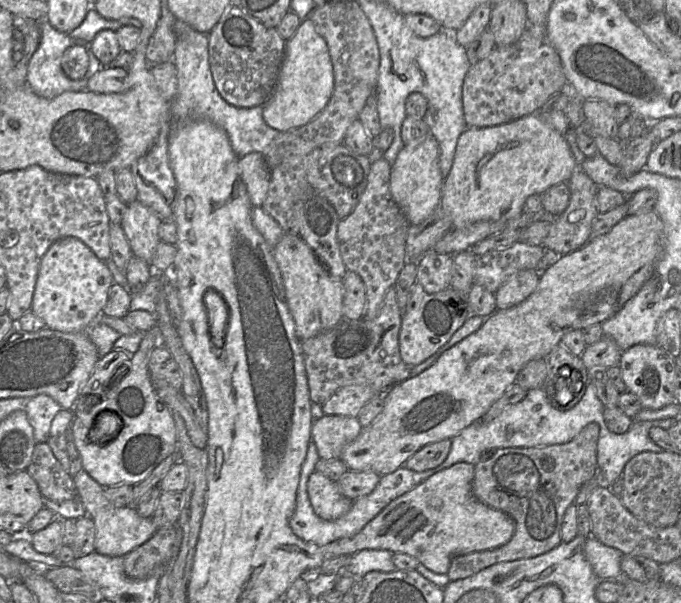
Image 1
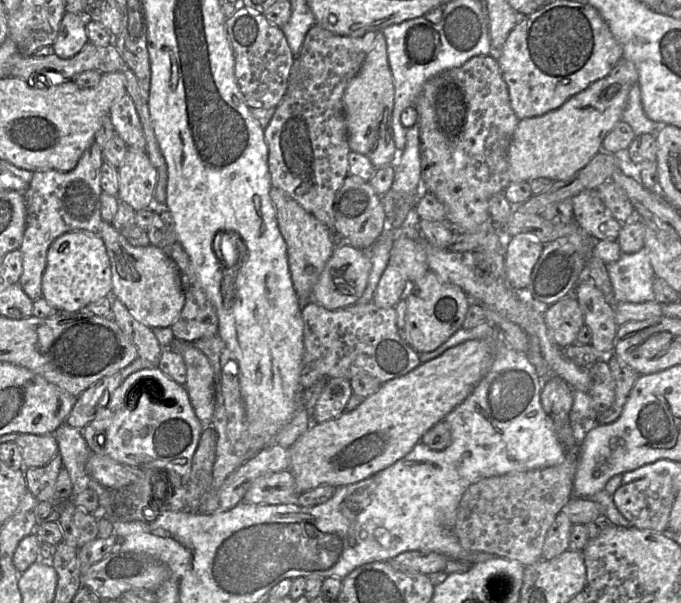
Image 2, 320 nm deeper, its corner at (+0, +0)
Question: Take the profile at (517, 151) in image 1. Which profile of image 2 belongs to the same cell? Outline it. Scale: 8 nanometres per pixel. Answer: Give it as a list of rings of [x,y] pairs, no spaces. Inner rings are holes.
[[[599,79],[559,108],[541,116],[519,120],[508,150],[510,182],[541,177],[552,182],[571,178],[602,150],[603,139],[622,120],[631,87],[609,84],[607,79]]]

